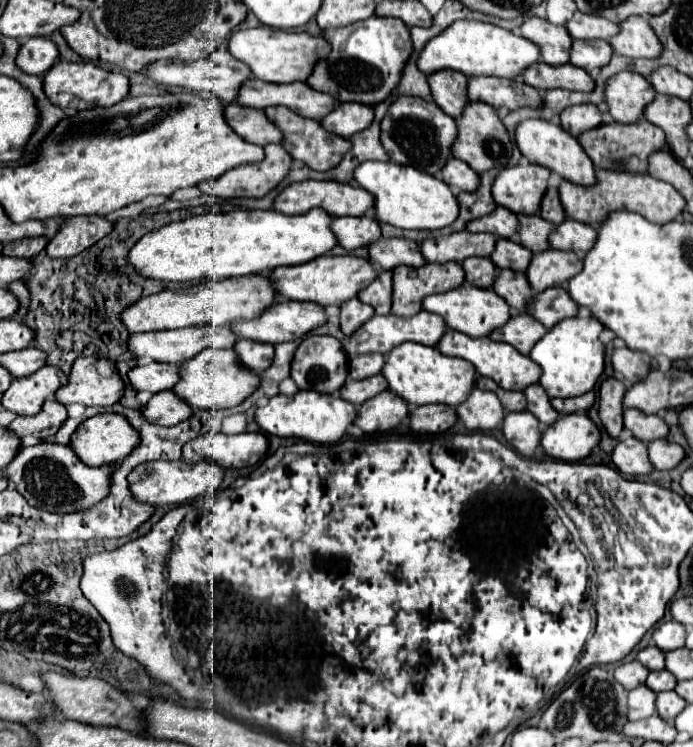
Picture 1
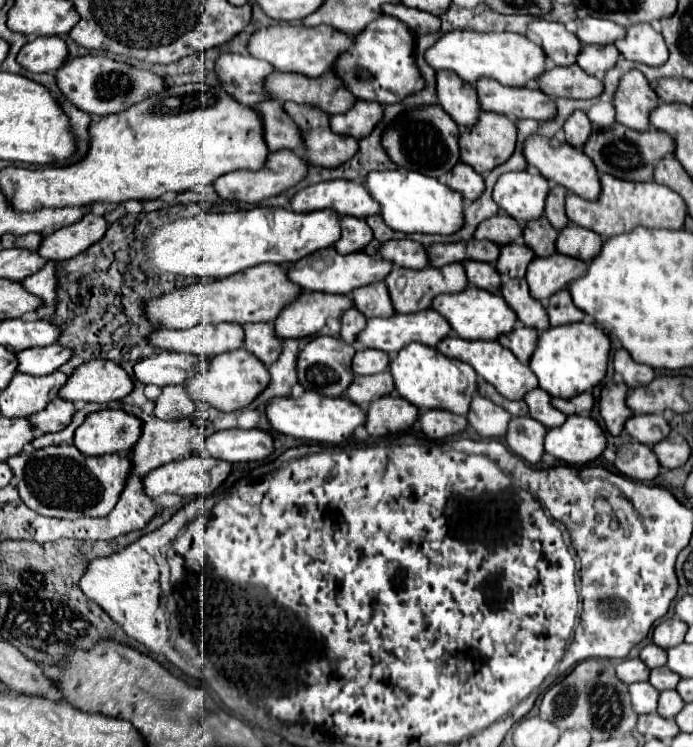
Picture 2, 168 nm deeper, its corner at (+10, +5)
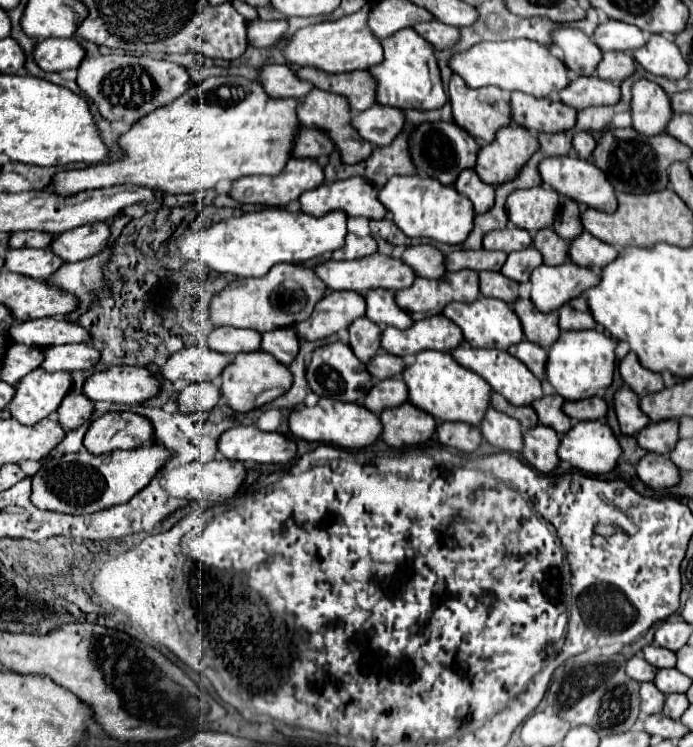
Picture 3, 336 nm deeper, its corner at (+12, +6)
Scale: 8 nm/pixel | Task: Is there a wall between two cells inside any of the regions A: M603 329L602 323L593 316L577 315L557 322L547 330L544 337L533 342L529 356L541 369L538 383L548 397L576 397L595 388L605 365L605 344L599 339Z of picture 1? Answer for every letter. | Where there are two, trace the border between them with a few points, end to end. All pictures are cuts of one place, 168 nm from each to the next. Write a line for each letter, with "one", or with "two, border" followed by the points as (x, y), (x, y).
A: one

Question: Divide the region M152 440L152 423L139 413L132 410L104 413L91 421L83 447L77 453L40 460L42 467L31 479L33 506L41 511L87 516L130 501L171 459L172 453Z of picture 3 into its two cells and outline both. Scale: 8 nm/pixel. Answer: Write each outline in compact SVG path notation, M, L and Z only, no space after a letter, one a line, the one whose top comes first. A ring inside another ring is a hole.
M110 411L91 421L83 446L92 455L130 450L153 440L152 423L139 413Z
M146 442L137 449L116 450L112 453L92 455L83 446L77 453L61 455L61 458L46 456L42 458L40 469L32 475L31 501L33 506L41 511L65 513L67 515L90 515L113 505L126 503L150 483L154 475L171 459L171 452L157 443Z

